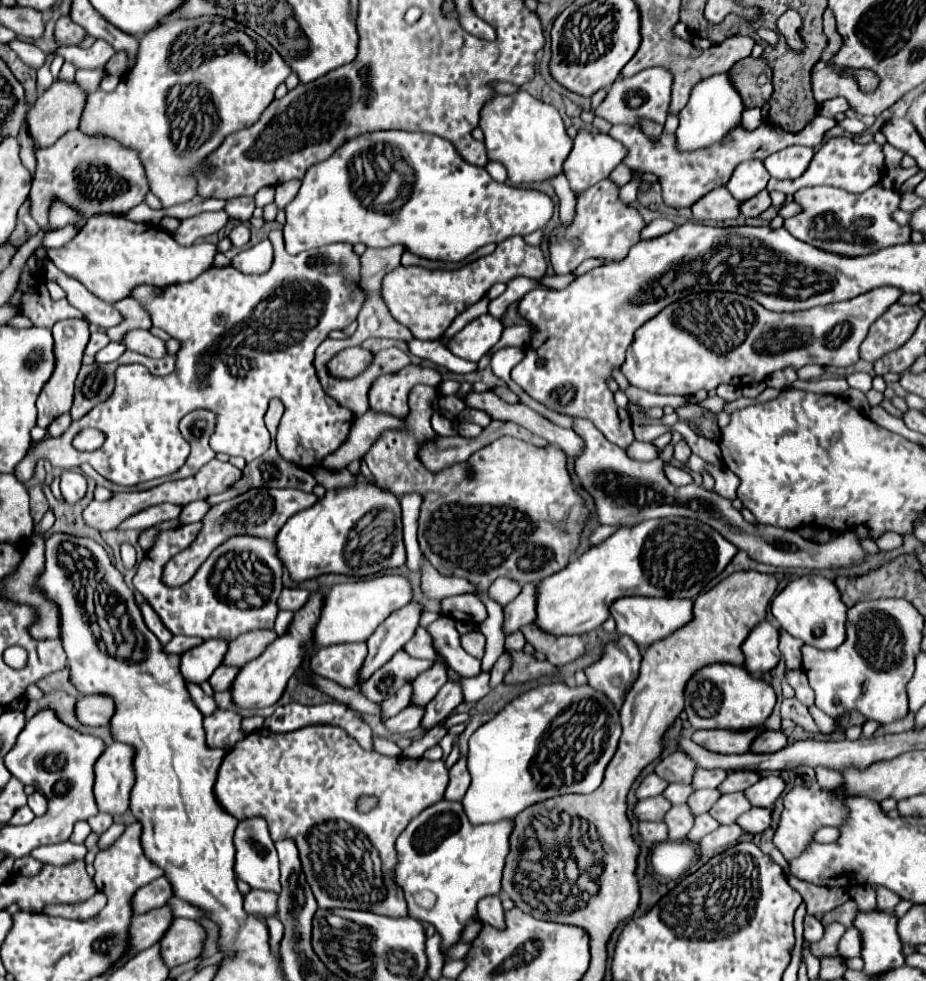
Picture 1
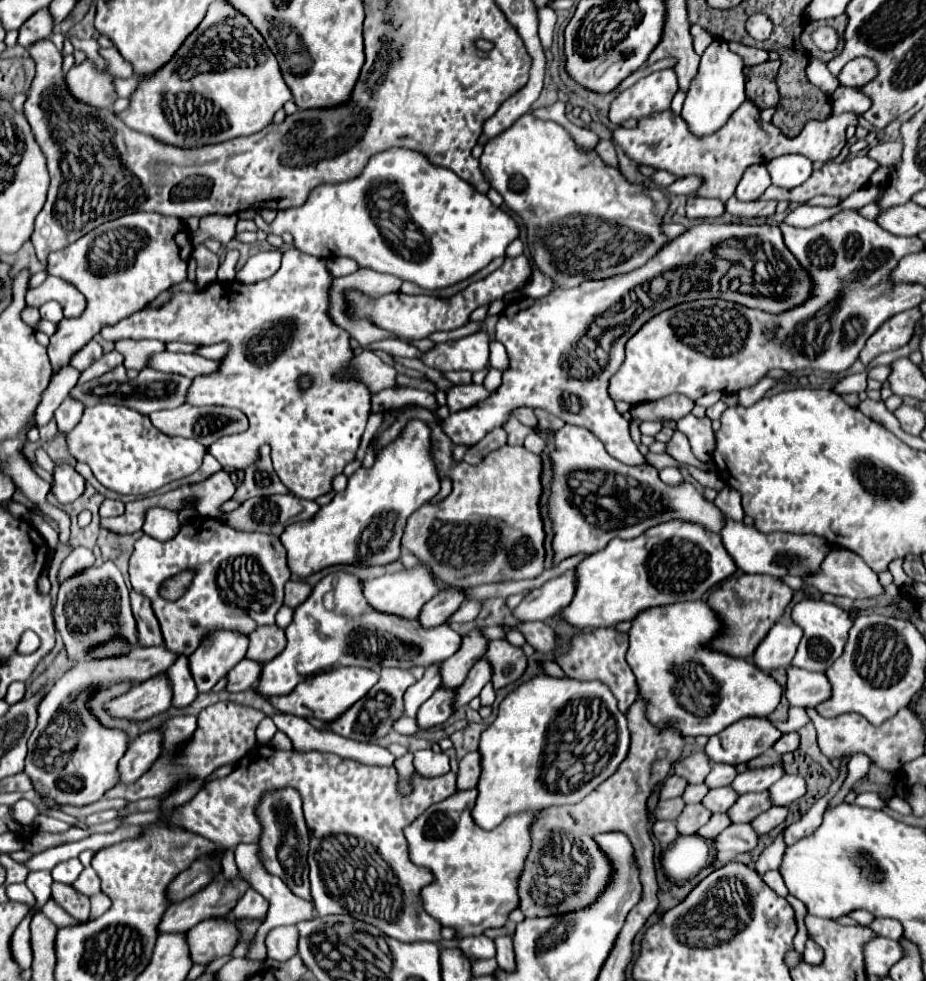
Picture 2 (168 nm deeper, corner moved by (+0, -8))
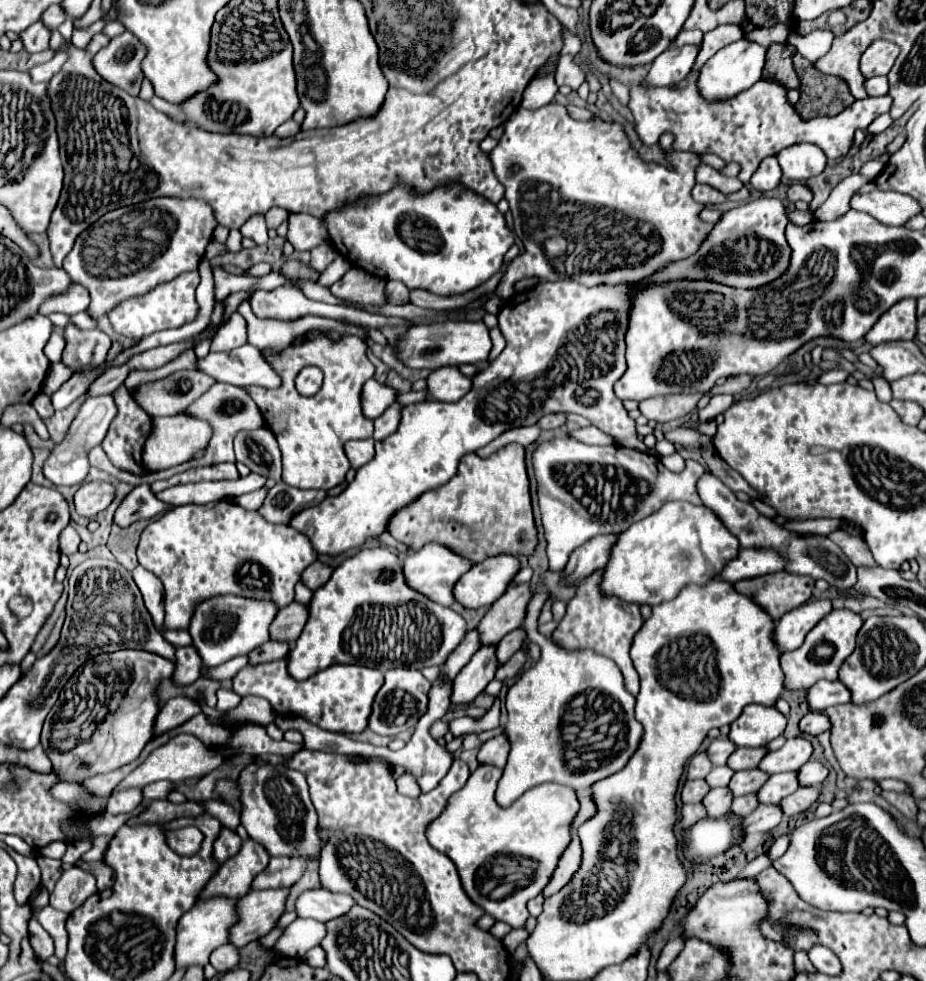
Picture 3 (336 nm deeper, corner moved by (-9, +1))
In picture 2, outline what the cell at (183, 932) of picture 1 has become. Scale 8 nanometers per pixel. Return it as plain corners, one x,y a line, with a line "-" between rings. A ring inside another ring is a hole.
211,918
193,926
185,936
193,964
209,964
215,960
215,956
221,958
231,954
233,946
237,944
239,932
233,922

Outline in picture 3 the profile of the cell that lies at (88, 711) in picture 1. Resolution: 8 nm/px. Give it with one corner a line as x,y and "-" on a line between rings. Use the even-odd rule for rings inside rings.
192,645
176,649
176,659
178,659
178,663
176,663
176,671
174,671
174,681
178,685
188,685
200,677
202,657
198,655
198,651

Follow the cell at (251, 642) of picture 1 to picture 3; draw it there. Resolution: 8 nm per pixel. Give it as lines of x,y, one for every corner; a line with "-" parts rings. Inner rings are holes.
292,601
290,605
282,607
270,627
270,635
276,641
288,641
290,645
296,643
300,631
308,621
308,605

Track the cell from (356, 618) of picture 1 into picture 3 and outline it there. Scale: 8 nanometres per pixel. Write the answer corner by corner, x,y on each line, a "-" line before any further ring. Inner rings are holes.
428,543
426,547
422,547
420,551
414,551
410,553
406,559
404,559
404,575
406,575
406,581
412,589
420,591
422,595
430,597
434,603
440,603
444,607
450,607
456,603
454,599
454,585
456,581
466,573
470,571
474,563
464,559
462,555
454,553
454,551
448,551
448,547
440,545
440,543

